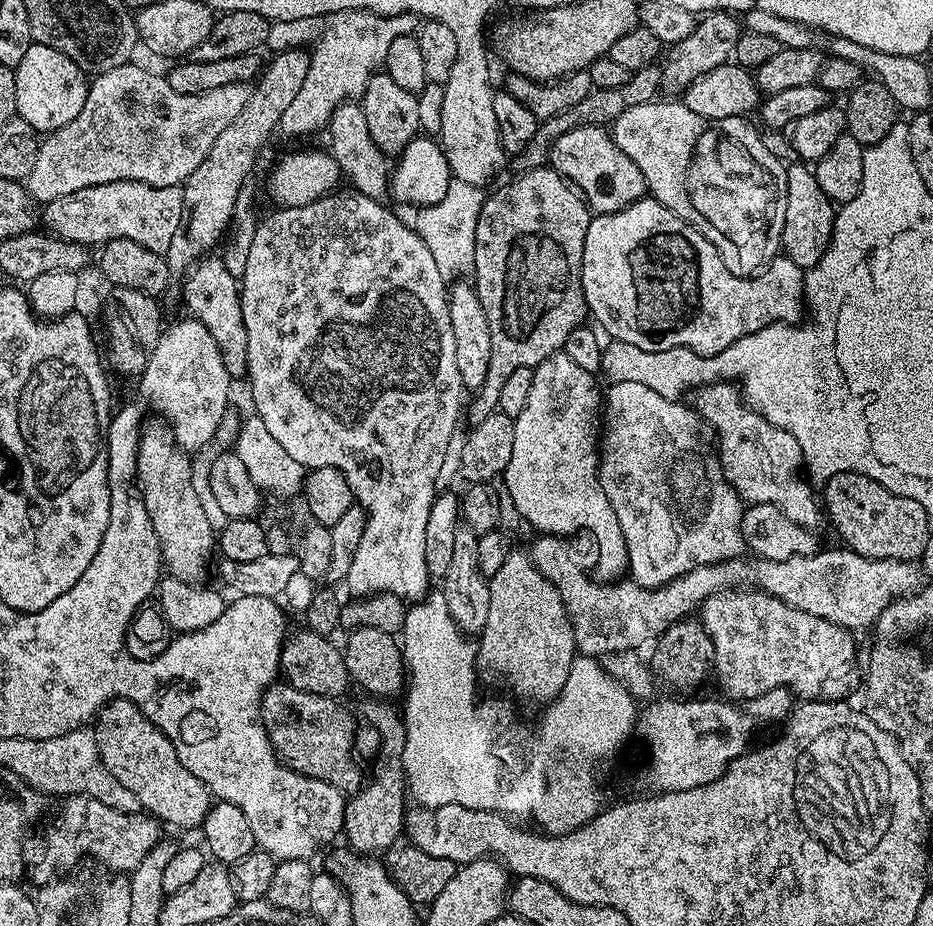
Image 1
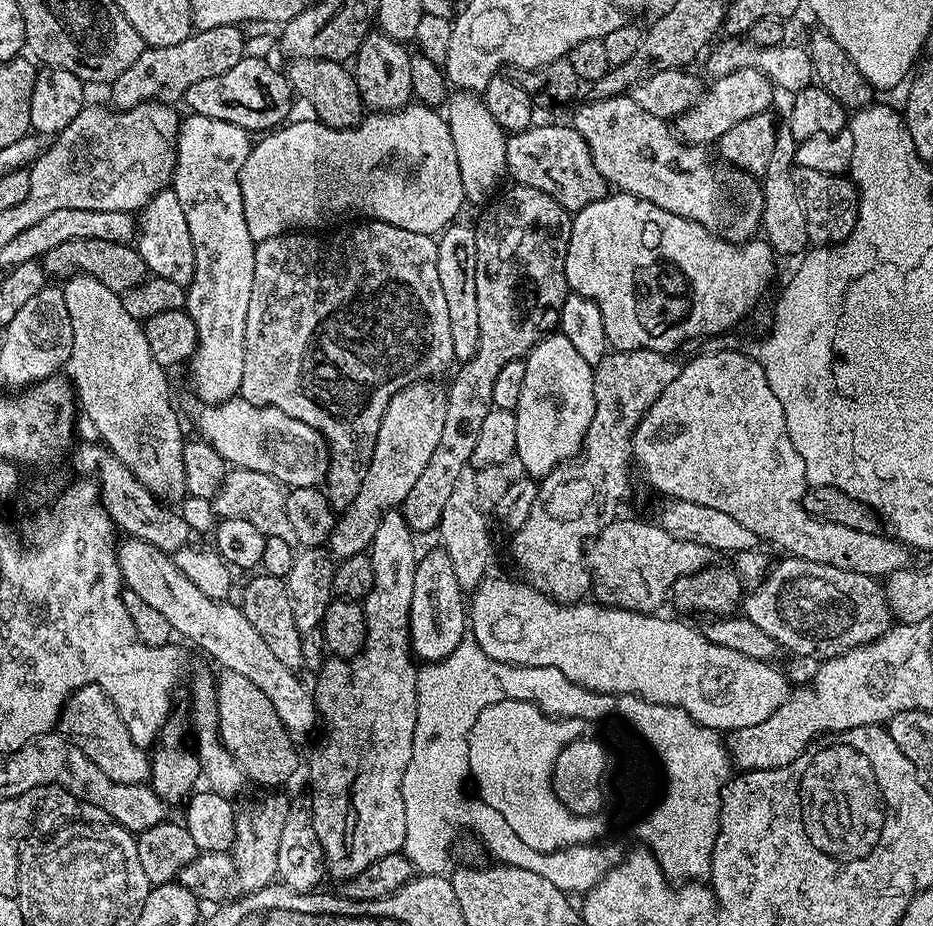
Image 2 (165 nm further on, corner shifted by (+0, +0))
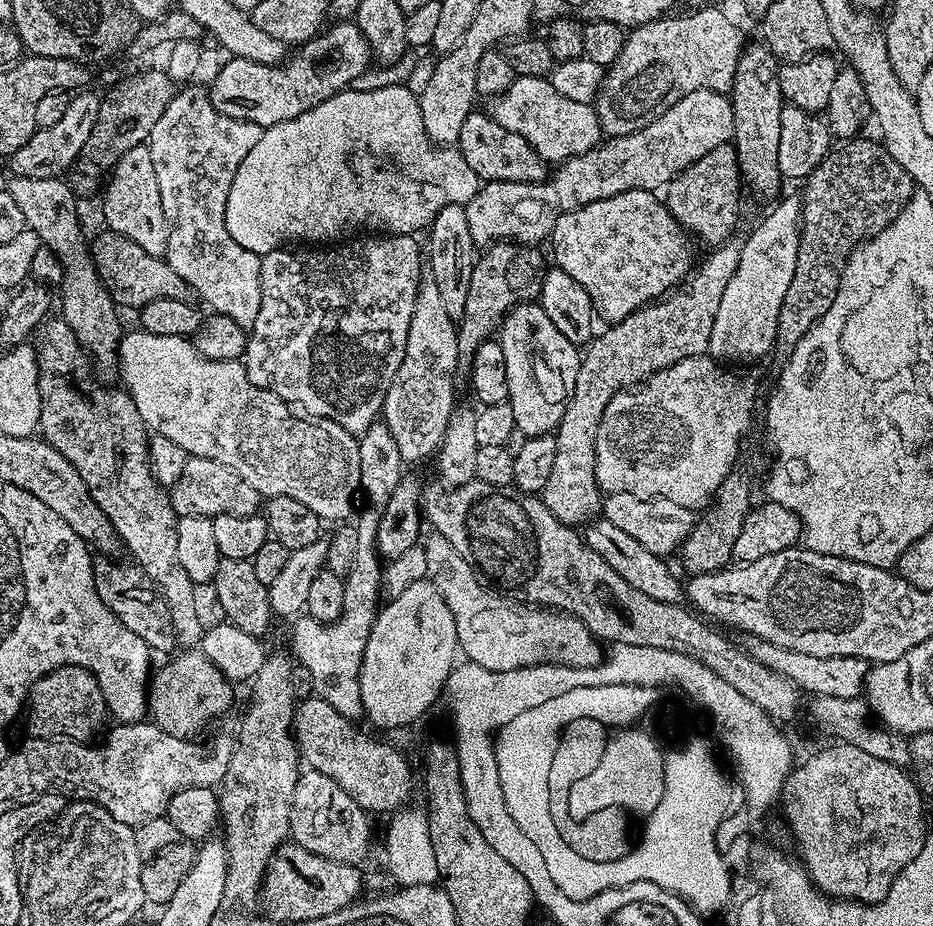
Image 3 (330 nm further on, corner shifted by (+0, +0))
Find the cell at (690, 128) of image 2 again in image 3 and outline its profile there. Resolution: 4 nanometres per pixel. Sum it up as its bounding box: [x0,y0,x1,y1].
[464,88,734,250]

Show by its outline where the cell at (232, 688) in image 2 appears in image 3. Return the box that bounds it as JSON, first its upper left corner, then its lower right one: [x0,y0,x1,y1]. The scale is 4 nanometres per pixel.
[147,650,234,738]

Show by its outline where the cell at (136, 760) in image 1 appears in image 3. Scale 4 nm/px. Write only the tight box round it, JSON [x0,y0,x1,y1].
[26,664,105,741]

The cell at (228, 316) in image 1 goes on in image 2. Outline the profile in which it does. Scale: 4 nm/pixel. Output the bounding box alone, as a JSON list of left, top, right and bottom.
[134,187,194,285]

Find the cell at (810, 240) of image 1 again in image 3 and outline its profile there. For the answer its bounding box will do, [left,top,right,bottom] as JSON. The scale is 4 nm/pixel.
[730,43,786,197]

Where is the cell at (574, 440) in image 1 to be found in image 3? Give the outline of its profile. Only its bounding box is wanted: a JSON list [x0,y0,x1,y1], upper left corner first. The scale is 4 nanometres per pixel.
[498,302,582,436]

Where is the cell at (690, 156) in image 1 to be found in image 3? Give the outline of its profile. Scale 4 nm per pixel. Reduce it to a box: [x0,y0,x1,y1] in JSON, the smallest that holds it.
[491,76,602,162]

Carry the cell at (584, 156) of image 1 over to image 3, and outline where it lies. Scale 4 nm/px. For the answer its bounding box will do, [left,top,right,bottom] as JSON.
[458,110,550,184]

